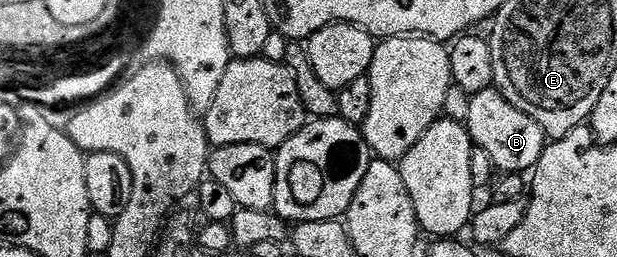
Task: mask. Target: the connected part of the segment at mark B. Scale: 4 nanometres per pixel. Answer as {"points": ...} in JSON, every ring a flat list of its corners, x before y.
{"points":[[494,87,471,94,465,124,474,148,485,150,500,174,530,174,541,159,543,148,549,144,549,138,542,127,529,119,525,111,517,111,517,107,513,107,513,103,509,103,509,99,505,99,505,95,501,95]]}

